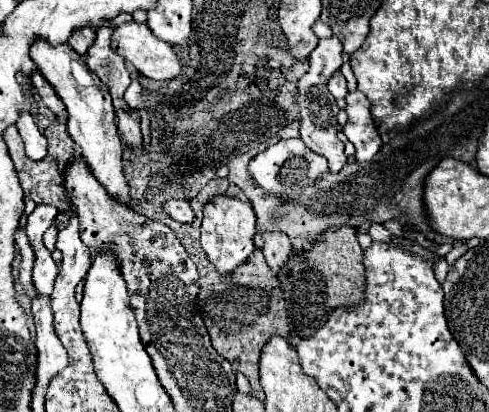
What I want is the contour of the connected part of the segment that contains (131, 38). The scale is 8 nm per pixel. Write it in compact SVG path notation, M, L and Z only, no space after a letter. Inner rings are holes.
M124 22L116 26L112 32L112 50L120 54L126 62L130 62L142 76L152 80L172 80L182 72L182 62L176 56L174 48L168 42L156 38L146 24Z

